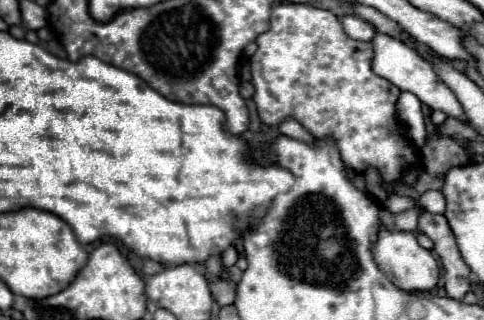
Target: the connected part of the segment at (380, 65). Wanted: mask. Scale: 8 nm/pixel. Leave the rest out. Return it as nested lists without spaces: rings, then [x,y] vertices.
[[[378,33],[374,39],[374,61],[372,61],[372,69],[388,79],[390,83],[394,83],[400,91],[410,91],[414,93],[424,105],[428,105],[430,109],[438,109],[442,113],[446,113],[448,117],[454,117],[458,121],[464,121],[468,123],[466,115],[464,115],[464,109],[460,105],[460,101],[456,99],[454,91],[450,87],[446,87],[446,83],[438,77],[438,73],[434,71],[432,63],[426,61],[414,47],[410,47],[408,43],[396,39],[396,37],[390,37],[390,35],[384,35],[384,33]]]

